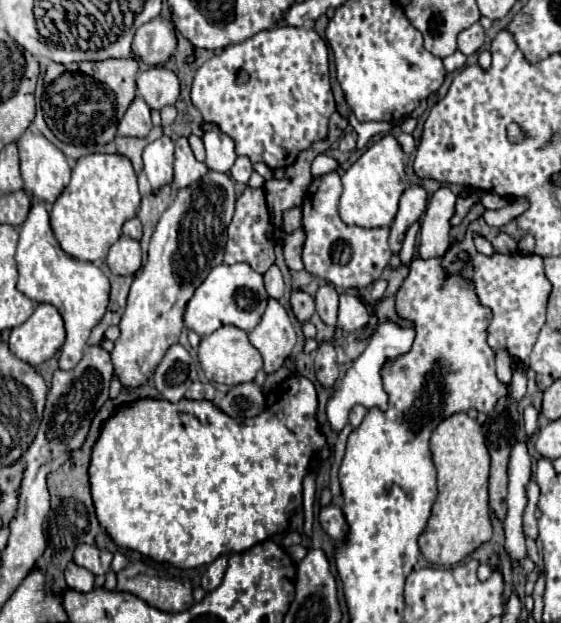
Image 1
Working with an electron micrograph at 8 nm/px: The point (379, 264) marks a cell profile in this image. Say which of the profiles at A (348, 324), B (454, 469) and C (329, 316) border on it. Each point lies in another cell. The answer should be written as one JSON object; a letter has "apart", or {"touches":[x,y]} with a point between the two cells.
{"A":{"touches":[348,290]},"B":"apart","C":{"touches":[334,286]}}

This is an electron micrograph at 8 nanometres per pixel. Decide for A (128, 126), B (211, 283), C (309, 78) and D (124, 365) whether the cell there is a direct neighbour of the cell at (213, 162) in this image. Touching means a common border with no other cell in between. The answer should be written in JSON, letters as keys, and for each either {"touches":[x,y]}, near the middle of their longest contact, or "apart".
{"A":"apart","B":"apart","C":{"touches":[225,135]},"D":{"touches":[218,171]}}

